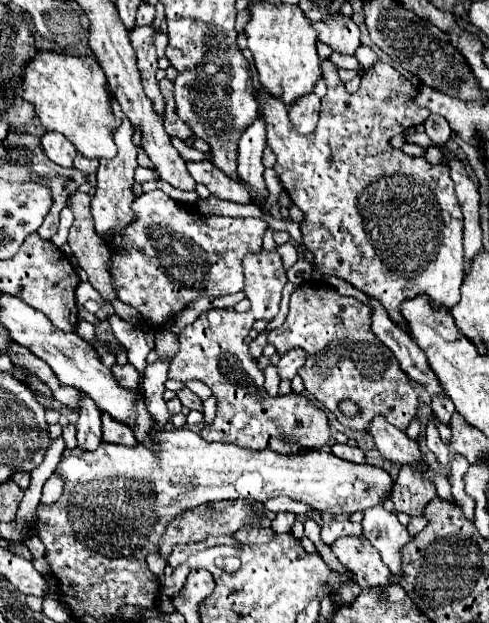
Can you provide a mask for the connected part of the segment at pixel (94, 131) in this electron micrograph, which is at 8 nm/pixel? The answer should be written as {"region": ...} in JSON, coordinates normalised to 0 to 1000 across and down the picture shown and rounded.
{"region":[[[78,79],[45,114],[45,159],[70,169],[74,188],[94,210],[127,213],[176,252],[233,252],[237,233],[229,210],[245,194],[225,178],[217,120],[192,91],[151,91]]]}

